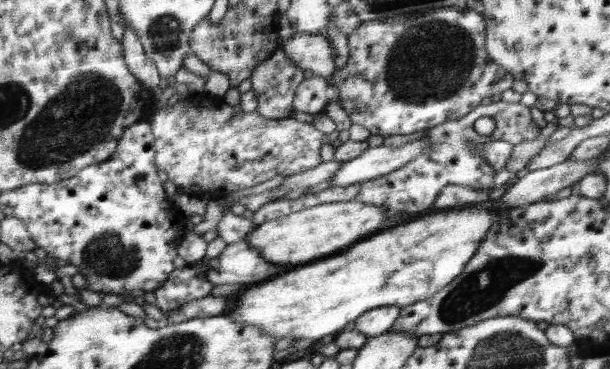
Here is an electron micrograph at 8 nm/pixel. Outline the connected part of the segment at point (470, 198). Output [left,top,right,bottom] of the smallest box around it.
[432,185,489,209]

